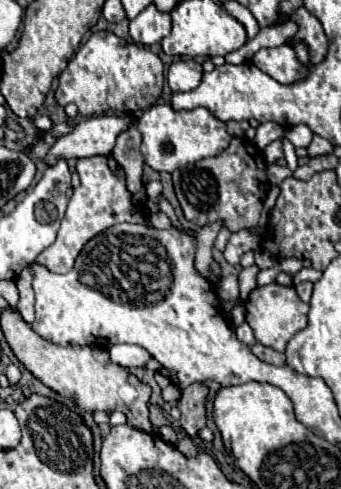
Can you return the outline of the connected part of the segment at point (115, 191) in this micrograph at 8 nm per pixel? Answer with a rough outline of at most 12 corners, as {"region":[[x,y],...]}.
{"region":[[106,156],[76,160],[58,238],[38,262],[68,272],[84,244],[120,222],[150,226]]}

